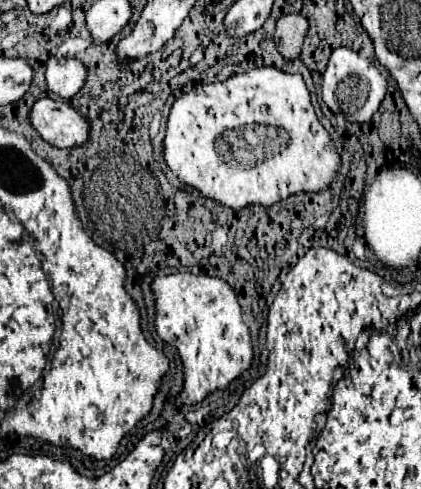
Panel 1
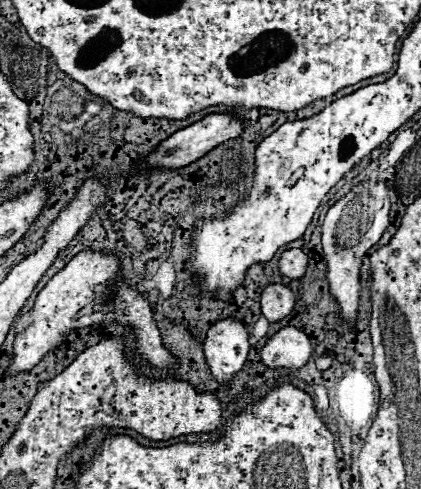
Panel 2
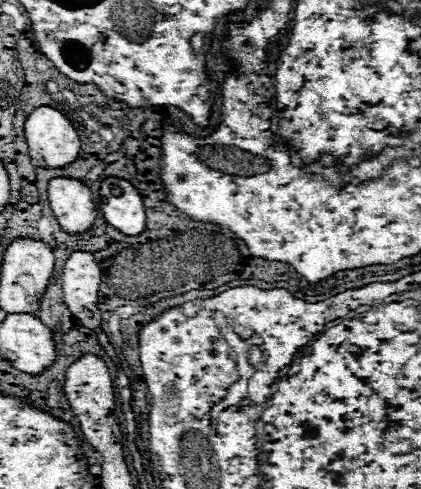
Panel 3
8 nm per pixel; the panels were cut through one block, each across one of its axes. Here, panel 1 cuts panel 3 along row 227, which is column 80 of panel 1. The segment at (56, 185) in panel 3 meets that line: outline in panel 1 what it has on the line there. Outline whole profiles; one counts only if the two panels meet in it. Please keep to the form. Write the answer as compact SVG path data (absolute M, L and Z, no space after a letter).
M50 58L46 68L48 88L60 98L76 96L88 78L88 68L76 58Z

